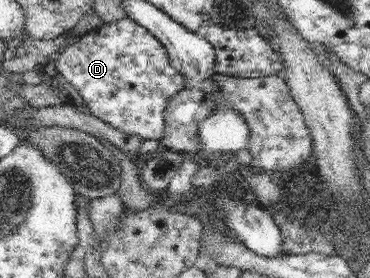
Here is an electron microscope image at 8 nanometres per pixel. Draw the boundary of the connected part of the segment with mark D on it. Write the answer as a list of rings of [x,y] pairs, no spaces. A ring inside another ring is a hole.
[[[129,16],[80,36],[75,43],[65,46],[54,64],[81,94],[89,113],[143,140],[161,141],[167,101],[185,88],[185,78],[169,62],[165,46]]]

